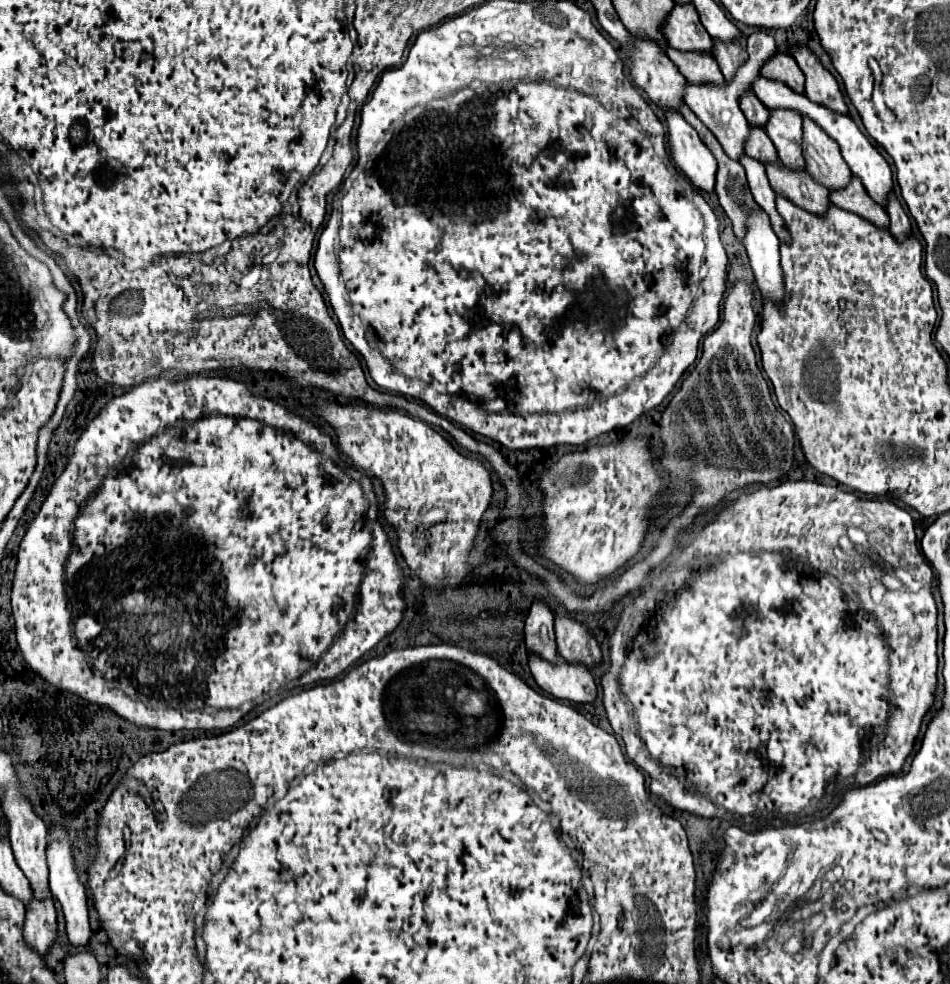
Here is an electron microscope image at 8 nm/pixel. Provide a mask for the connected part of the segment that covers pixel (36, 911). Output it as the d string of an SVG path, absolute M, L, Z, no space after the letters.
M32 898L32 904L26 908L26 918L24 918L24 938L26 942L40 954L44 956L50 948L50 944L56 938L56 910L54 910L54 900L44 898L36 900Z

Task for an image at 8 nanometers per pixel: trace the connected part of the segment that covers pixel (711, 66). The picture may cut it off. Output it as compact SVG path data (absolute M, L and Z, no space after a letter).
M666 48L666 56L678 66L682 76L690 82L714 82L720 84L724 80L716 60L706 52L680 52L676 48Z

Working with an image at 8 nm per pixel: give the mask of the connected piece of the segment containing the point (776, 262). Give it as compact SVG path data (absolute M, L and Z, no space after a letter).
M762 208L748 210L746 216L746 234L744 246L750 258L750 266L754 270L760 292L772 296L772 300L780 300L784 296L782 284L782 268L780 268L780 240L770 226L770 218Z

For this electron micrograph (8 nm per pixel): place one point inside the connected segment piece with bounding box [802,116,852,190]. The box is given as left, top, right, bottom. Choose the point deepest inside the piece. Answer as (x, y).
(822, 154)

